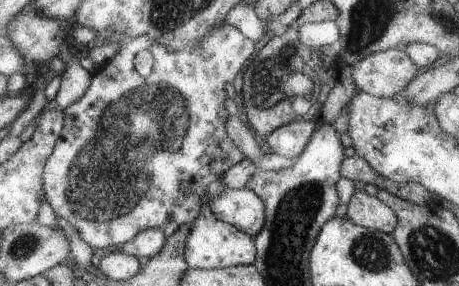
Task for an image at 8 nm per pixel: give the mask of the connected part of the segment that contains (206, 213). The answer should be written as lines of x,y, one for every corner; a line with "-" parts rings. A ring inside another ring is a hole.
209,204
202,206
200,215
193,224
186,240
184,255
189,269
224,269
234,266
253,265
257,249
252,236
237,230
234,226
219,220

